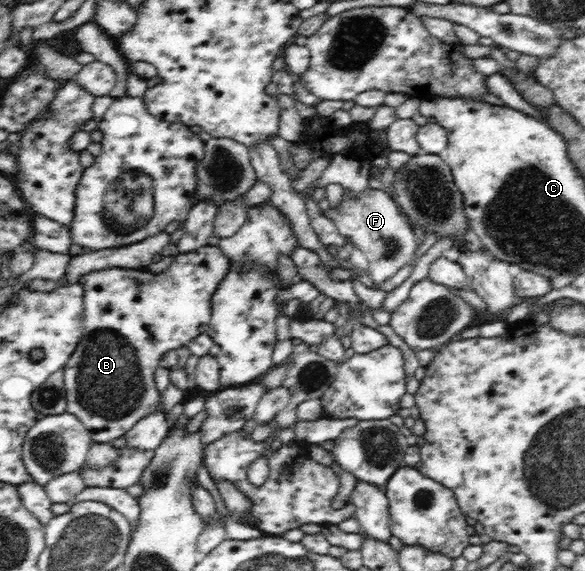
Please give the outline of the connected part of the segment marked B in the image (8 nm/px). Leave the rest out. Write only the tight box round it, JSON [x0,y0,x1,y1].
[64,245,230,443]

